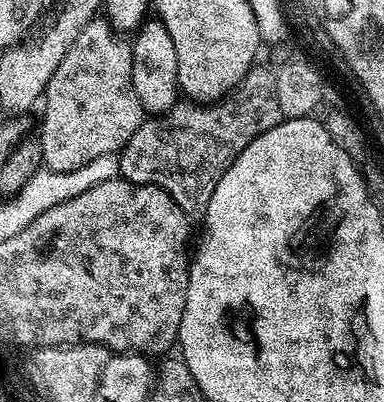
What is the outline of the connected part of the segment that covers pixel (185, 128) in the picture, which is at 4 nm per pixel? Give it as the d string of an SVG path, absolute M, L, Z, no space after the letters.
M253 68L244 73L244 78L230 93L219 98L217 102L197 104L191 100L178 100L165 114L145 117L141 126L130 136L128 143L120 149L119 177L135 186L157 186L162 188L174 200L178 208L189 220L203 219L206 208L210 204L210 196L214 196L214 188L218 180L238 160L238 156L252 141L274 128L282 120L275 96L273 75L264 70Z

